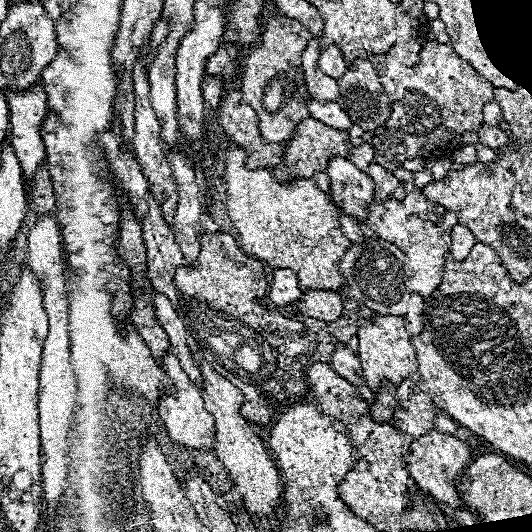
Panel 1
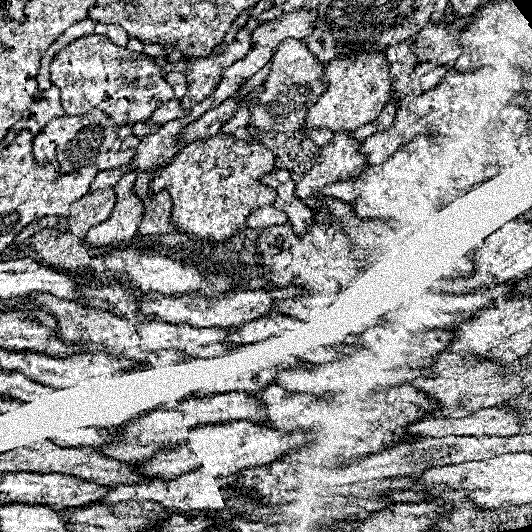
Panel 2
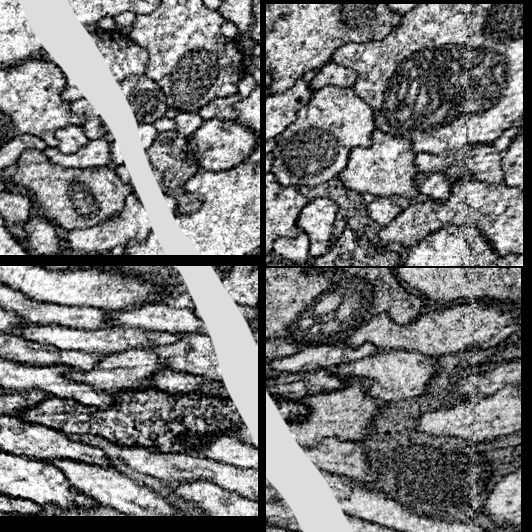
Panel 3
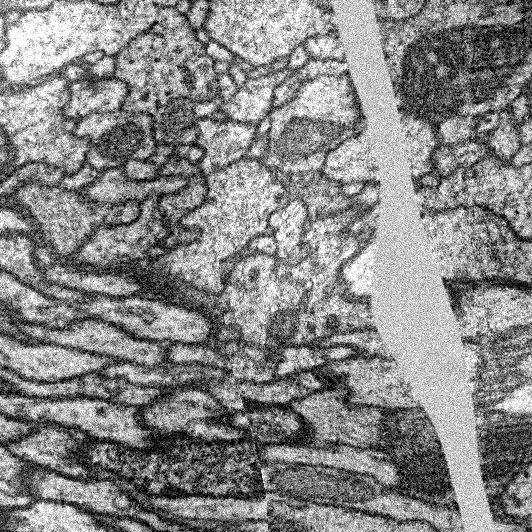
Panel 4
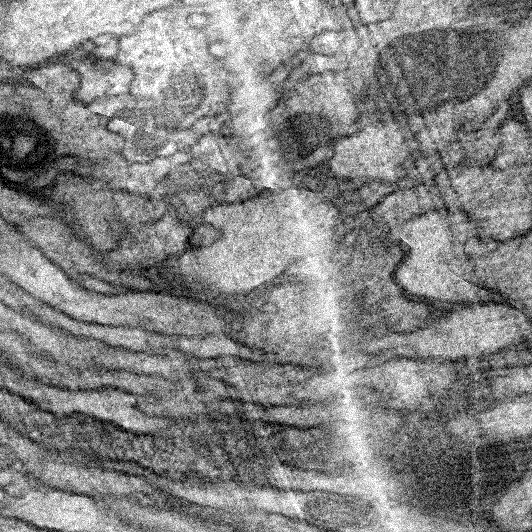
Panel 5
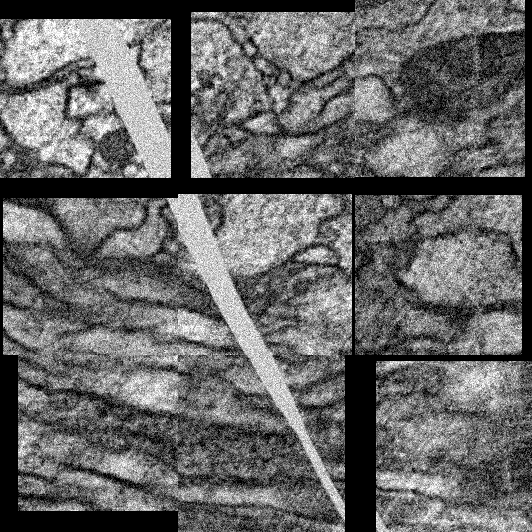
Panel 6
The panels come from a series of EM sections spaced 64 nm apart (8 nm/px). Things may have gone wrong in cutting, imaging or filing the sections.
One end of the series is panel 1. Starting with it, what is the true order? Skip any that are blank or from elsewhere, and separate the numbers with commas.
1, 3, 5, 4, 6, 2

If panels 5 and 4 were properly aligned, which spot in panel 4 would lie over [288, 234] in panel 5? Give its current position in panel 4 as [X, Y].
[251, 208]

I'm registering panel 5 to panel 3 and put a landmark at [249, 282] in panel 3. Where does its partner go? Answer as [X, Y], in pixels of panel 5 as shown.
[257, 323]

